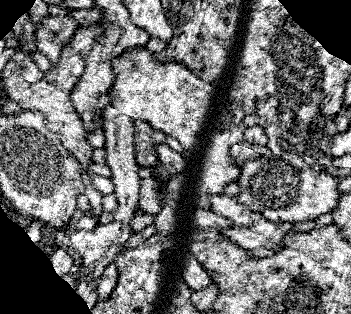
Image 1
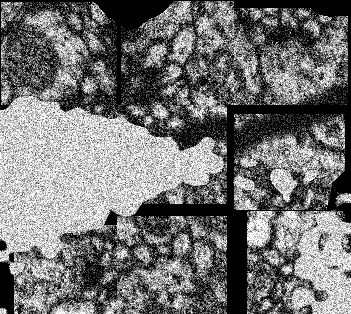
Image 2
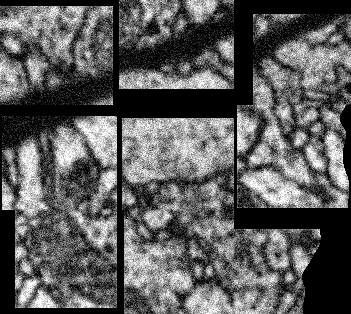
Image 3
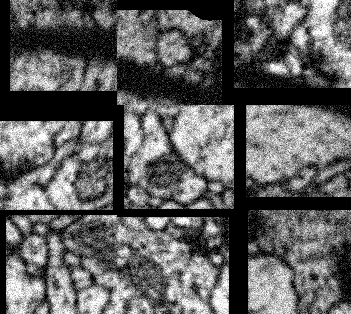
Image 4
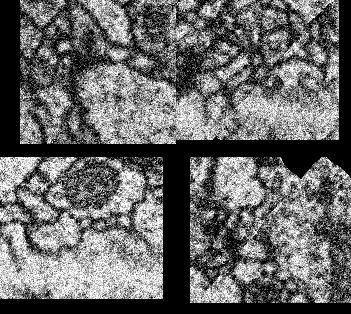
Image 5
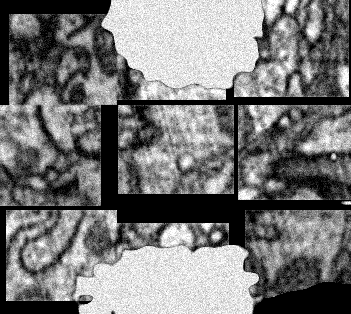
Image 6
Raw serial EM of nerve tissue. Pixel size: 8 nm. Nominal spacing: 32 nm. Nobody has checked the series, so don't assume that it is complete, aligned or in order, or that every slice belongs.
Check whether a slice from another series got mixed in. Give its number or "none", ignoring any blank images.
6

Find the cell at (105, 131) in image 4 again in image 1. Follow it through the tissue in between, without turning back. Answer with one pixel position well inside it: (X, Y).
(261, 239)

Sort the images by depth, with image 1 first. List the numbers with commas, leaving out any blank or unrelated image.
1, 3, 5, 2, 4

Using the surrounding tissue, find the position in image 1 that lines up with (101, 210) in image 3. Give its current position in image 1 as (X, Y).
(250, 124)

